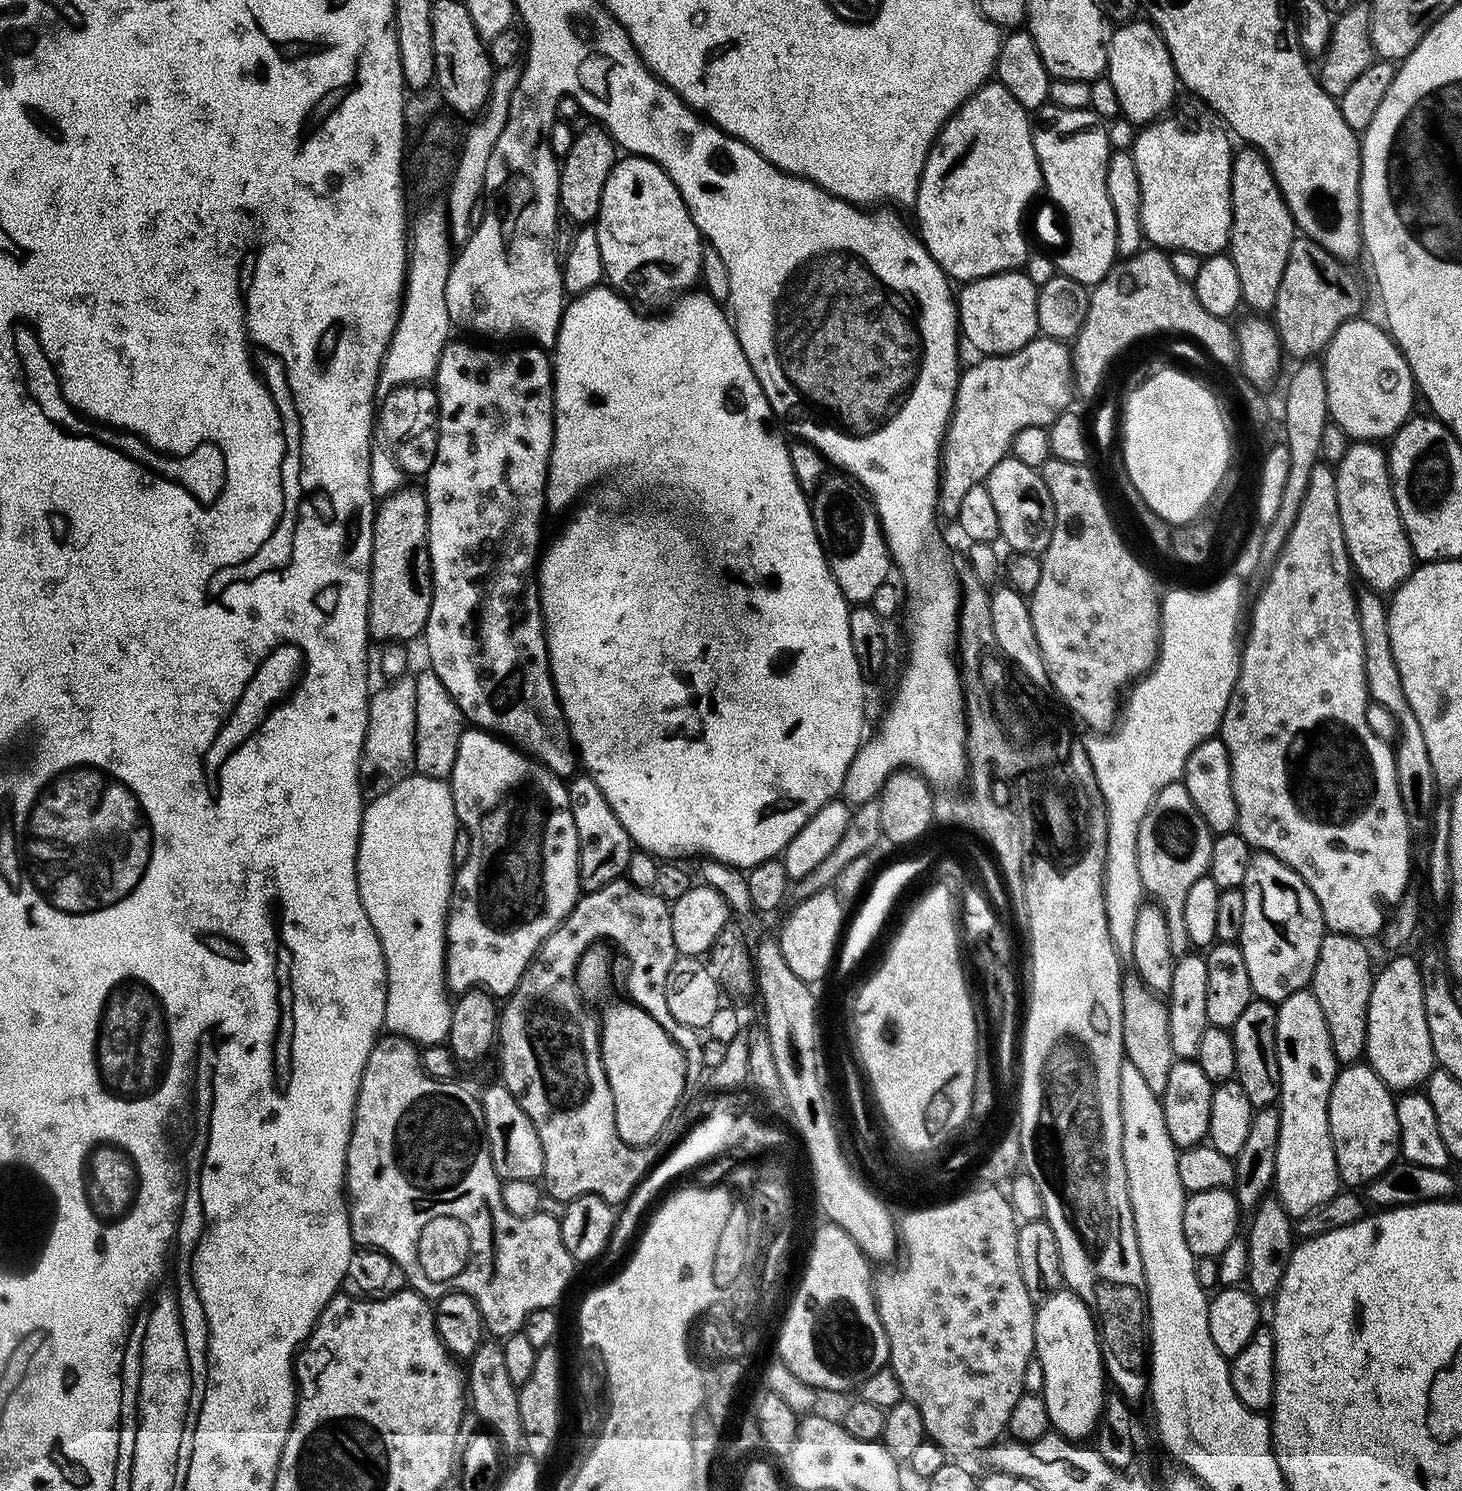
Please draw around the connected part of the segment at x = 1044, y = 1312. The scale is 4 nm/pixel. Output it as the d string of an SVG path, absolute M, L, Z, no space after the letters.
M1071 1290L1055 1292L1048 1300L1043 1301L1036 1310L1036 1351L1034 1358L1042 1362L1042 1378L1046 1402L1048 1423L1059 1435L1073 1442L1084 1442L1095 1433L1100 1416L1104 1412L1106 1391L1106 1373L1104 1359L1100 1356L1100 1338L1098 1325L1092 1312L1082 1302L1082 1298Z

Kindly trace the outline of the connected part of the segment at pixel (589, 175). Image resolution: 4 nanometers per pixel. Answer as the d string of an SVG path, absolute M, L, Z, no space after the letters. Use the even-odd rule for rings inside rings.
M591 126L575 133L572 137L570 154L562 157L564 164L560 168L560 185L556 192L560 195L558 208L580 226L588 226L595 221L602 206L602 190L606 186L606 178L610 178L610 170L616 165L618 149L615 142L605 128Z

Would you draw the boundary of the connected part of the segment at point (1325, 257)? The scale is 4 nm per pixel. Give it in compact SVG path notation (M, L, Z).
M1307 238L1292 241L1286 258L1286 270L1282 270L1282 282L1278 282L1278 298L1274 309L1276 333L1280 335L1280 347L1293 356L1296 362L1316 358L1328 347L1338 326L1347 320L1357 319L1364 304L1364 292L1345 261L1330 254L1320 244Z

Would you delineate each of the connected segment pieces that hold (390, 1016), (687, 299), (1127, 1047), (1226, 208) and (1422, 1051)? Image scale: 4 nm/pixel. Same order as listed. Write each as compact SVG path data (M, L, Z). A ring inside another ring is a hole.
M409 774L386 794L372 796L364 809L356 855L358 894L378 934L388 971L388 993L384 1028L420 1046L440 1046L447 1041L453 1001L446 991L448 959L448 906L452 903L454 869L451 854L458 827L454 798L448 780Z
M597 286L586 290L581 296L571 297L560 319L560 329L556 335L554 349L554 427L552 429L552 453L548 459L548 486L546 489L546 508L556 519L556 533L552 541L545 543L542 555L538 560L538 591L540 593L540 610L544 613L544 636L548 640L548 661L552 671L552 680L556 683L556 695L560 698L560 709L568 719L568 727L572 730L572 742L576 746L579 763L587 775L598 782L602 794L606 794L606 802L618 814L618 822L626 826L633 845L639 851L647 852L653 858L664 862L672 862L676 856L692 856L701 852L701 857L717 860L728 864L731 868L750 870L767 860L777 859L784 848L806 826L806 822L822 806L840 796L840 787L846 778L846 770L850 770L850 762L854 762L864 735L864 688L866 682L858 670L858 658L854 658L854 645L850 643L850 618L848 599L838 590L838 582L834 582L834 574L830 574L830 566L826 562L824 547L816 533L812 521L812 509L809 497L799 485L791 465L789 445L772 429L774 417L772 407L758 382L753 380L750 366L745 364L742 350L736 342L736 329L729 313L724 312L721 305L703 290L692 290L681 295L671 305L665 316L643 316L635 312L633 301L621 296L611 286Z
M1130 975L1122 983L1122 1034L1124 1035L1124 1055L1127 1063L1142 1073L1142 1079L1150 1085L1154 1094L1163 1097L1166 1082L1170 1082L1170 1070L1174 1063L1170 1046L1170 1018L1168 1005L1155 992L1143 984L1139 976Z
M1199 102L1191 103L1182 105L1173 116L1170 116L1171 114L1165 115L1155 122L1141 127L1135 133L1135 140L1132 141L1130 151L1138 170L1138 186L1142 194L1140 217L1144 227L1145 241L1161 250L1186 250L1198 254L1201 258L1207 258L1223 253L1227 249L1228 235L1232 232L1232 158L1234 147L1232 148L1231 142L1228 141L1228 136L1230 137L1229 129L1225 127L1220 117L1204 104Z
M1396 954L1384 969L1375 973L1368 1003L1366 1050L1368 1067L1373 1068L1388 1089L1403 1094L1416 1090L1427 1081L1437 1067L1431 1048L1429 1027L1423 1005L1423 984L1419 963Z

